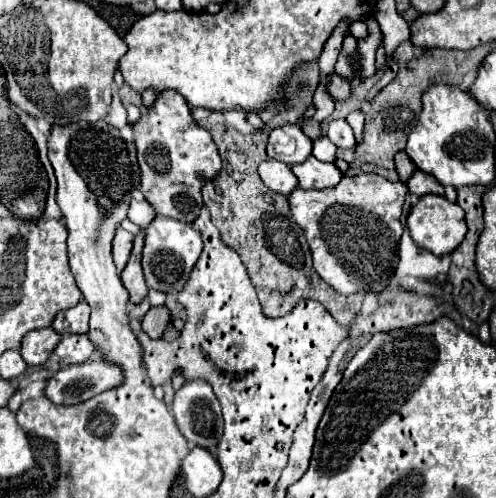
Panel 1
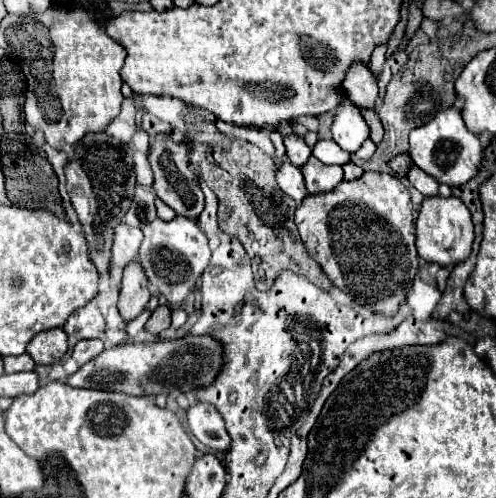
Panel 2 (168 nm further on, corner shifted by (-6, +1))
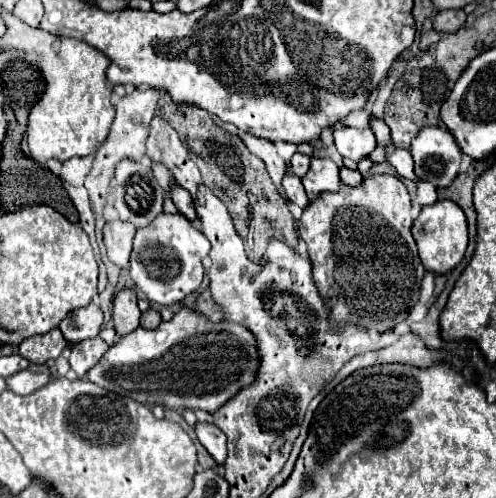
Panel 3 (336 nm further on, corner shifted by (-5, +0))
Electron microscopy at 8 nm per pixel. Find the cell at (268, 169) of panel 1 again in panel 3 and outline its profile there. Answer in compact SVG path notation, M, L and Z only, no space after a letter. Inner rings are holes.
M287 174L283 178L283 188L285 188L285 194L287 194L287 198L289 198L291 204L295 204L299 208L305 208L309 204L309 198L307 198L307 194L303 190L301 178L297 178L293 174Z

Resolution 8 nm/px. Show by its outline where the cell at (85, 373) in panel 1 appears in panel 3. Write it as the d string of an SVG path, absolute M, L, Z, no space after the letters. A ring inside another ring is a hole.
M181 306L169 322L161 322L153 330L137 328L131 334L125 334L119 338L117 344L113 344L105 356L99 360L95 368L89 370L87 378L95 384L99 384L105 390L119 392L121 396L133 398L135 402L153 408L163 406L169 410L205 410L205 412L217 412L229 398L233 398L237 392L241 392L245 386L253 384L257 378L259 368L259 352L257 352L257 340L253 332L249 332L245 326L235 322L209 322L201 312L189 310L187 306Z

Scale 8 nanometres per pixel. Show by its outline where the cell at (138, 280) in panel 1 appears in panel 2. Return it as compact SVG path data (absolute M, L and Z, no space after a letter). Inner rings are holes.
M132 261L124 269L122 277L122 289L120 289L120 301L118 309L124 317L124 321L132 321L136 315L140 315L150 299L150 289L148 289L148 279L138 261Z

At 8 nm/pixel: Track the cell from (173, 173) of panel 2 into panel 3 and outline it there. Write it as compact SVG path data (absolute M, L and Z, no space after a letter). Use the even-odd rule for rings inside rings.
M173 184L171 186L171 200L173 200L173 204L177 206L177 210L183 214L183 216L187 216L187 220L195 220L197 216L195 216L195 204L193 204L193 200L191 200L191 196L185 192L185 190L181 190L181 186L177 186L177 184Z

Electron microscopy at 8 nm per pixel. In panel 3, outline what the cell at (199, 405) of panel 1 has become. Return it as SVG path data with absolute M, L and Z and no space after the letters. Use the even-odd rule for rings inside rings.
M197 422L195 432L197 432L197 438L203 444L203 448L211 454L211 458L217 464L223 464L225 458L227 458L227 438L225 438L225 434L215 424L201 424L201 422Z

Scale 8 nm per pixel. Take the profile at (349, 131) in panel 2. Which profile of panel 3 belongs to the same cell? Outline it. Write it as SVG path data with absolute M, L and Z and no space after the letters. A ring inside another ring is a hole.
M339 126L333 130L333 136L335 148L343 158L359 162L361 158L367 158L375 150L375 134L371 128L357 130L351 126Z

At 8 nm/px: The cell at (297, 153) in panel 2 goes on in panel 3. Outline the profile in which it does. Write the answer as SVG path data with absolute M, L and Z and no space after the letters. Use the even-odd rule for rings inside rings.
M295 154L291 158L291 172L299 178L303 178L309 170L309 164L311 164L311 156L303 156L303 154Z

